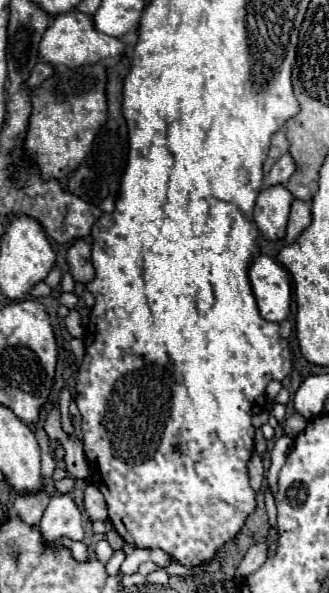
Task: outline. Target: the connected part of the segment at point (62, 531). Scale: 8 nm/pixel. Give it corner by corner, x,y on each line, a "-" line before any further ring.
59,494
49,500
49,506
45,508
39,530
41,530
41,538
45,542
53,542
61,536
69,536
73,540
83,540
81,512
75,506
71,494

